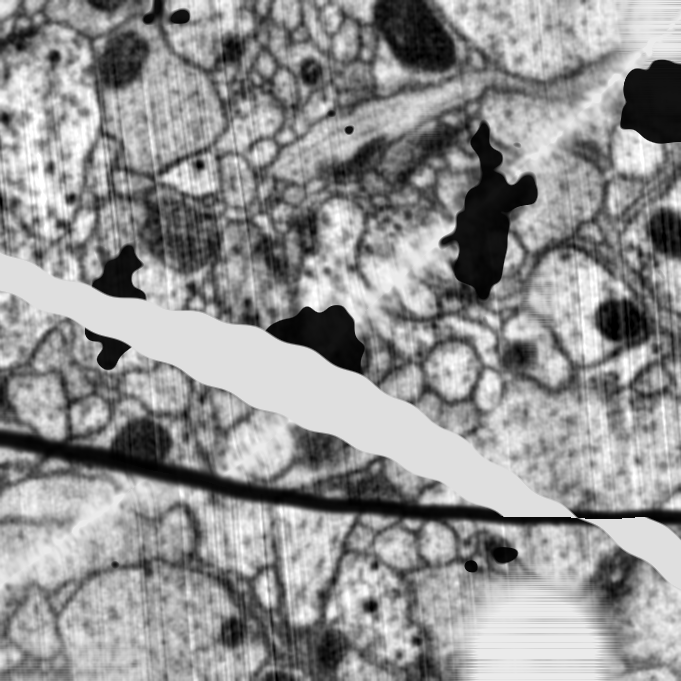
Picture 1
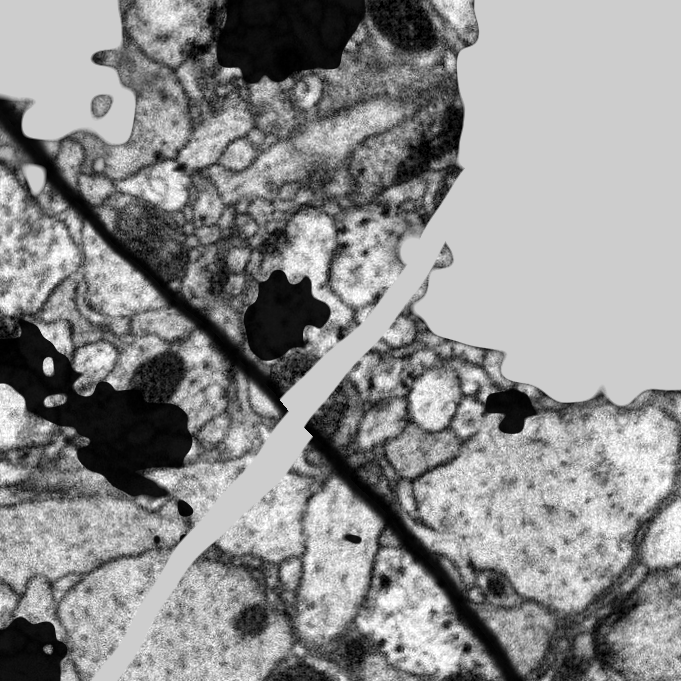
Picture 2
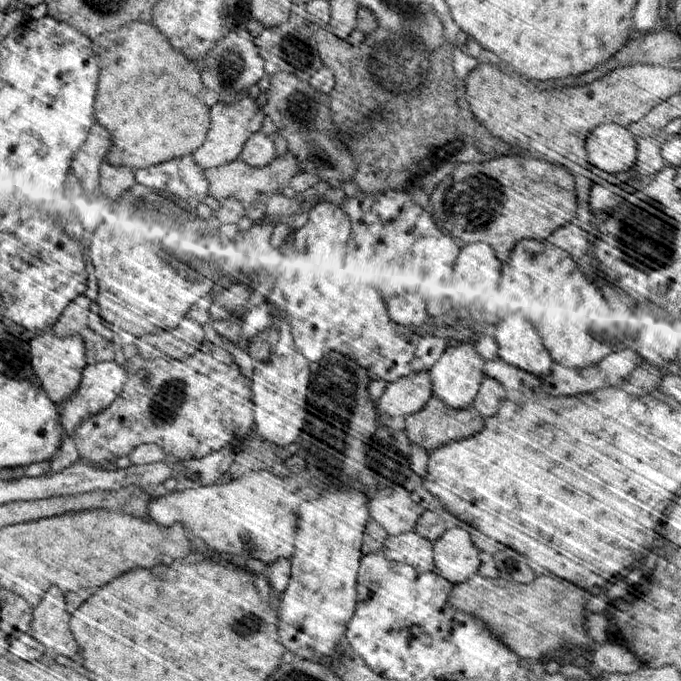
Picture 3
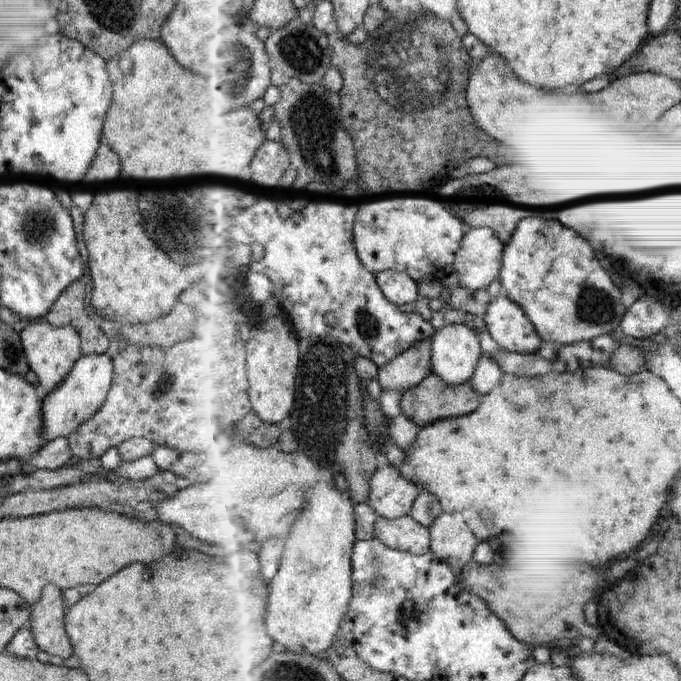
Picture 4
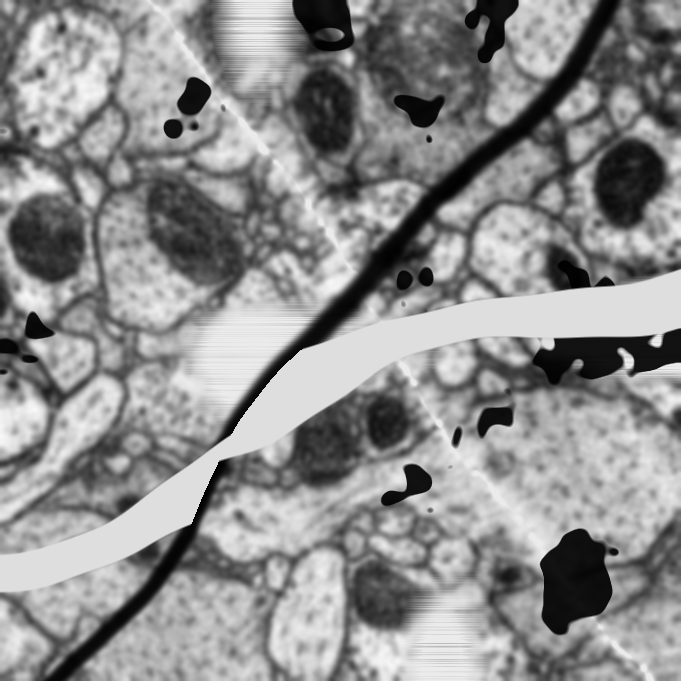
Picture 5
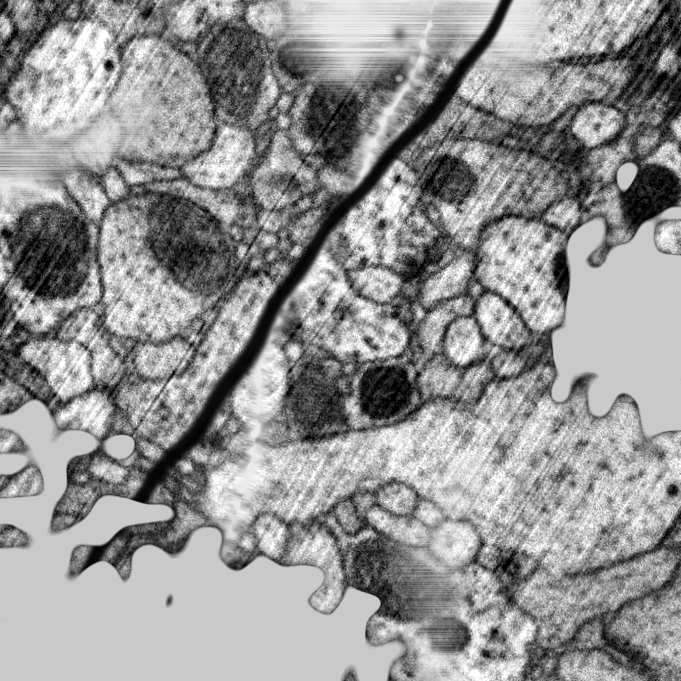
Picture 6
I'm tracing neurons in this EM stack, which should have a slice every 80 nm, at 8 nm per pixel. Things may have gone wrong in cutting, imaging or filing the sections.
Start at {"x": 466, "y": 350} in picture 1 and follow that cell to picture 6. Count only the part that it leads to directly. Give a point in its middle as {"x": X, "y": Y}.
{"x": 463, "y": 344}

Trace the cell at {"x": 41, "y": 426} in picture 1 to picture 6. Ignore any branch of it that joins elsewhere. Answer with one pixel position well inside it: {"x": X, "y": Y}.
{"x": 66, "y": 365}

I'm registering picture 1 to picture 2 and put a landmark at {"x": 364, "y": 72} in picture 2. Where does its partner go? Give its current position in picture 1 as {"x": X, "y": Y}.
{"x": 378, "y": 75}

